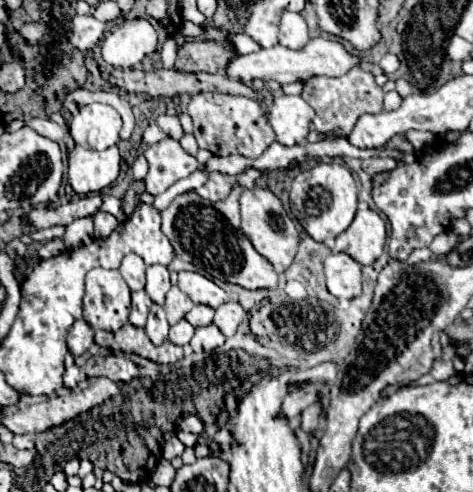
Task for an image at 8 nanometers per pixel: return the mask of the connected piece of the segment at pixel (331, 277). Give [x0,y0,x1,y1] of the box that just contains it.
[324,253,362,299]

